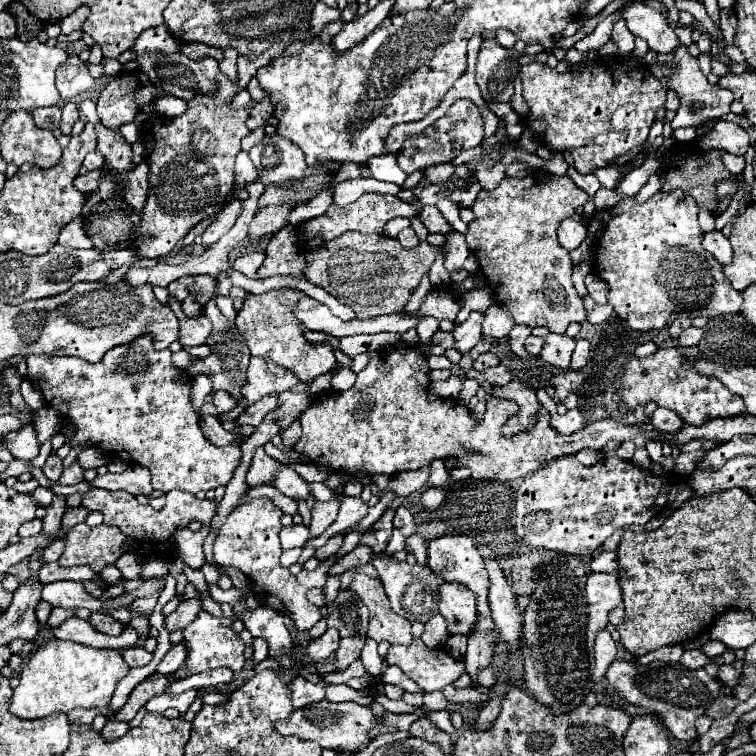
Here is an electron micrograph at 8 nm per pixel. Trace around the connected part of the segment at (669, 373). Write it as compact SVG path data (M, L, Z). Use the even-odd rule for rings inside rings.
M657 347L653 355L641 357L641 359L635 357L623 367L623 373L619 377L617 395L619 395L619 401L627 409L634 411L634 416L639 424L646 422L645 407L642 405L647 405L649 401L655 401L659 407L667 407L675 411L685 423L693 423L695 427L699 427L701 423L707 423L709 419L743 413L745 403L741 401L739 395L731 393L719 379L701 375L695 369L685 371L681 367L685 361L687 361L685 355L681 355L677 347Z

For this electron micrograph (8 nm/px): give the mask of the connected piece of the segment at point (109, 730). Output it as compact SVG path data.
M109 721L101 733L103 733L105 739L113 741L115 737L123 737L127 731L129 731L129 723L125 723L125 721Z

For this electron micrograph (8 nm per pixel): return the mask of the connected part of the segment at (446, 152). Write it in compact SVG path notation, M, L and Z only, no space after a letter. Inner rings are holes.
M459 99L449 108L445 117L441 117L439 121L429 125L421 135L415 135L403 143L401 151L397 153L397 163L407 175L411 175L415 171L423 171L429 165L451 163L461 151L481 145L483 137L485 137L485 133L483 133L481 109L470 100Z

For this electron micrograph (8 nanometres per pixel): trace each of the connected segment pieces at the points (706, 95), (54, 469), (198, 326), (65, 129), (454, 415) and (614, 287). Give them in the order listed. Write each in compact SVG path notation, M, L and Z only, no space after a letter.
M685 45L677 47L677 51L673 51L673 55L657 53L657 65L649 65L649 71L653 71L653 75L657 75L657 79L665 79L665 89L673 89L679 95L679 109L677 109L675 119L671 121L671 129L699 127L711 119L717 119L717 117L729 113L733 93L729 93L727 89L723 89L719 85L711 85L707 81L707 77L701 73L697 57L693 57Z
M49 455L45 467L43 467L43 473L49 481L57 481L61 477L61 471L63 471L63 463L57 455Z
M169 297L167 305L173 309L173 313L177 315L179 323L181 323L181 329L179 329L181 345L203 345L211 333L211 321L205 315L201 319L189 319L187 315L183 315L181 303L173 297Z
M65 103L65 105L61 107L61 111L63 111L63 117L61 117L59 129L61 129L63 135L71 135L73 123L79 119L79 109L77 109L75 103Z
M397 341L391 347L377 349L369 353L369 365L357 375L357 381L347 391L329 391L314 398L309 409L303 413L303 437L293 447L299 453L305 453L311 463L325 465L333 471L355 475L355 473L369 473L369 475L395 475L399 471L413 471L419 467L429 465L433 459L451 461L457 459L459 467L469 467L473 479L499 479L499 481L511 481L517 477L527 477L531 471L537 471L539 467L545 467L545 463L561 457L561 455L575 455L577 451L589 447L589 449L603 449L607 441L627 441L637 435L647 435L647 427L631 427L621 425L613 419L597 421L573 435L561 435L549 425L549 413L541 409L539 423L535 429L521 433L517 437L505 439L501 437L503 423L517 411L517 405L513 401L497 399L493 395L487 397L487 413L483 423L475 425L473 417L469 415L469 409L459 405L455 399L445 401L429 401L429 365L427 355L421 351L421 347L405 345L403 341Z
M673 189L673 191L669 191L669 193L659 191L659 193L655 193L651 199L643 201L643 203L637 203L635 199L627 199L627 197L625 197L623 201L619 201L619 205L615 207L615 211L613 211L611 219L607 221L605 229L603 229L601 235L595 239L593 261L595 261L595 257L597 257L597 265L593 263L593 271L597 273L597 277L601 277L601 279L609 285L609 295L607 295L609 303L613 305L615 313L617 313L633 331L643 331L643 333L645 333L645 331L653 331L653 329L663 329L671 319L681 317L681 315L685 315L685 317L697 317L699 313L705 313L705 311L715 311L715 313L737 313L737 311L739 311L739 307L741 307L741 303L743 303L741 293L735 291L735 289L731 287L731 283L729 283L727 279L723 279L723 275L717 275L717 273L719 273L719 267L717 267L715 257L711 257L711 253L705 251L703 245L701 245L703 231L701 231L701 227L699 227L699 223L697 223L697 211L699 211L699 207L697 207L697 203L693 203L693 197L687 195L687 193L681 191L681 189Z

